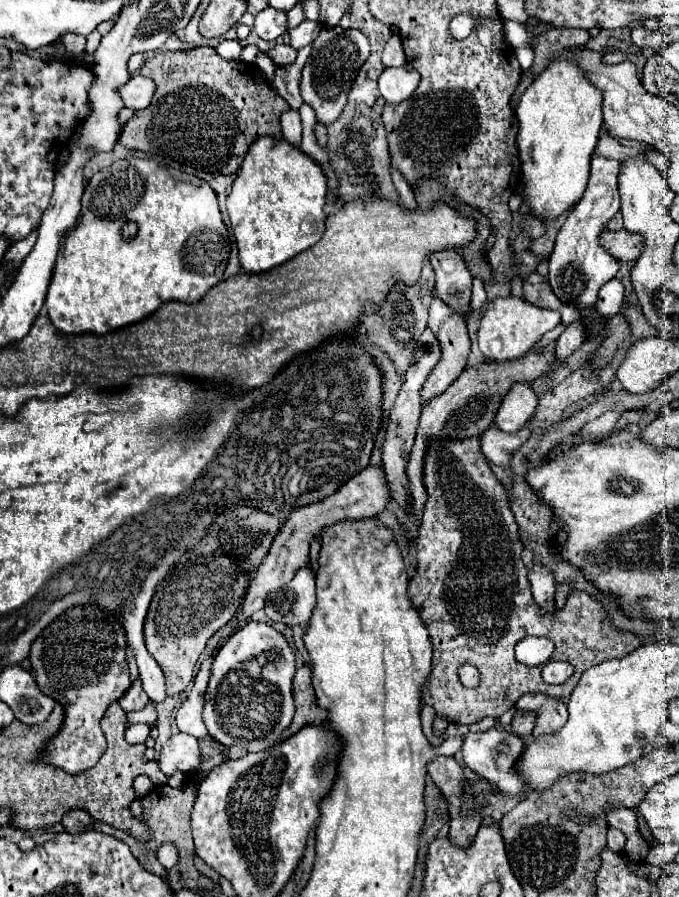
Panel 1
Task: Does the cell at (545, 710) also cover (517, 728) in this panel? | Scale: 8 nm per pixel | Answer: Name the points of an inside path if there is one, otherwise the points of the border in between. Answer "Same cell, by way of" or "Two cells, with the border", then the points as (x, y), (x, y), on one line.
Two cells, with the border (516, 708), (520, 710), (520, 713), (532, 712), (533, 714), (535, 714), (535, 727), (532, 731), (531, 737)

